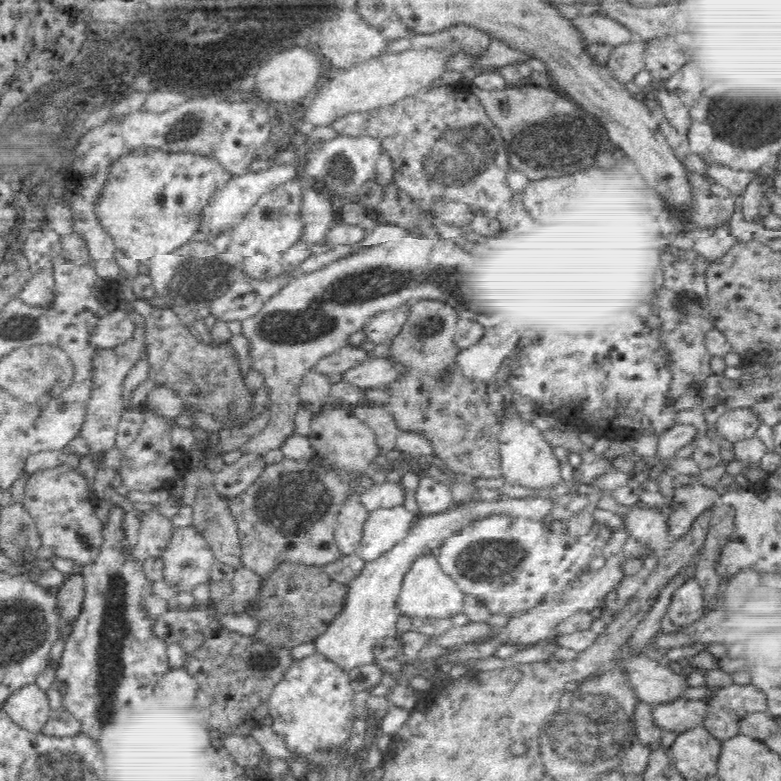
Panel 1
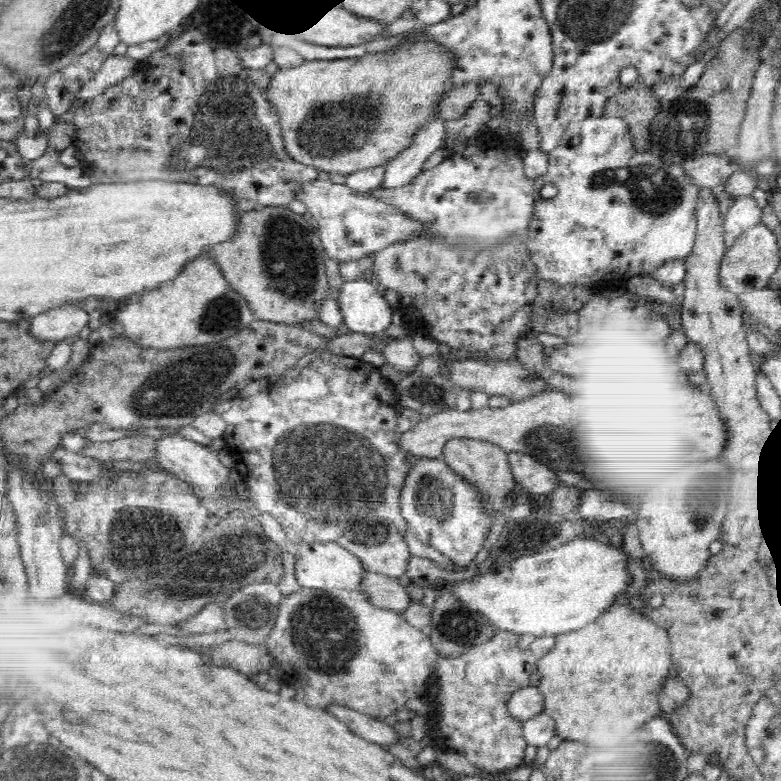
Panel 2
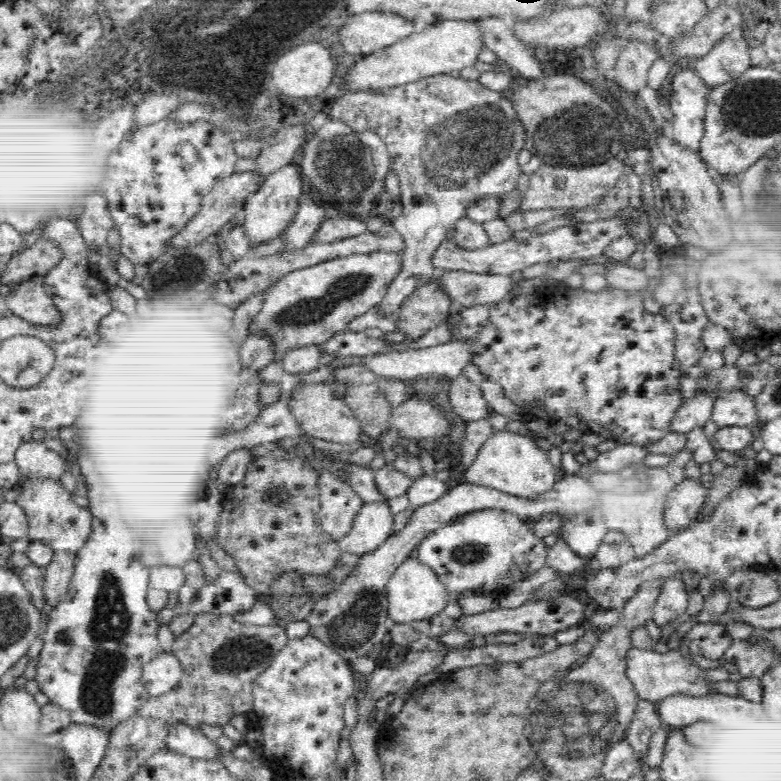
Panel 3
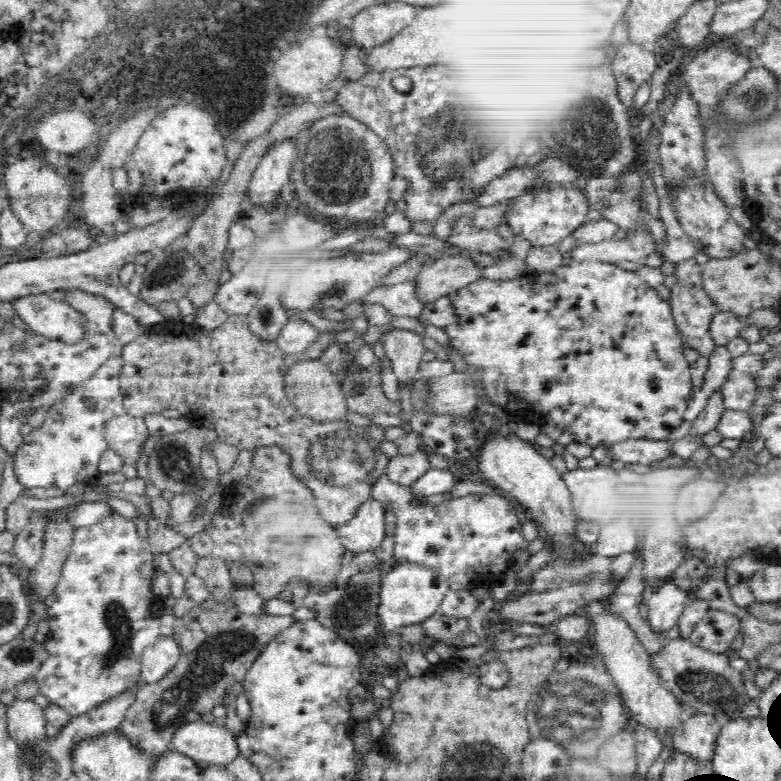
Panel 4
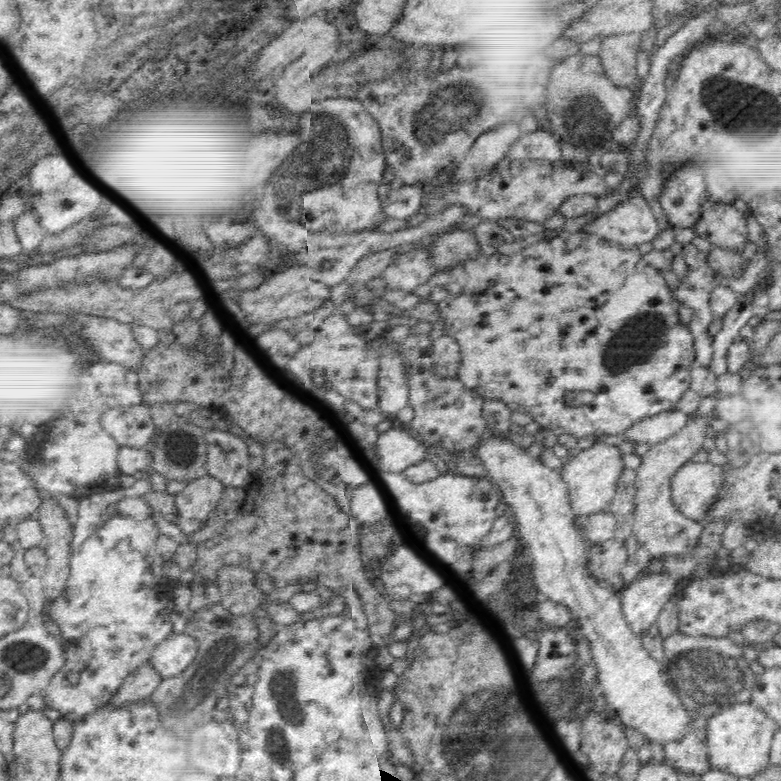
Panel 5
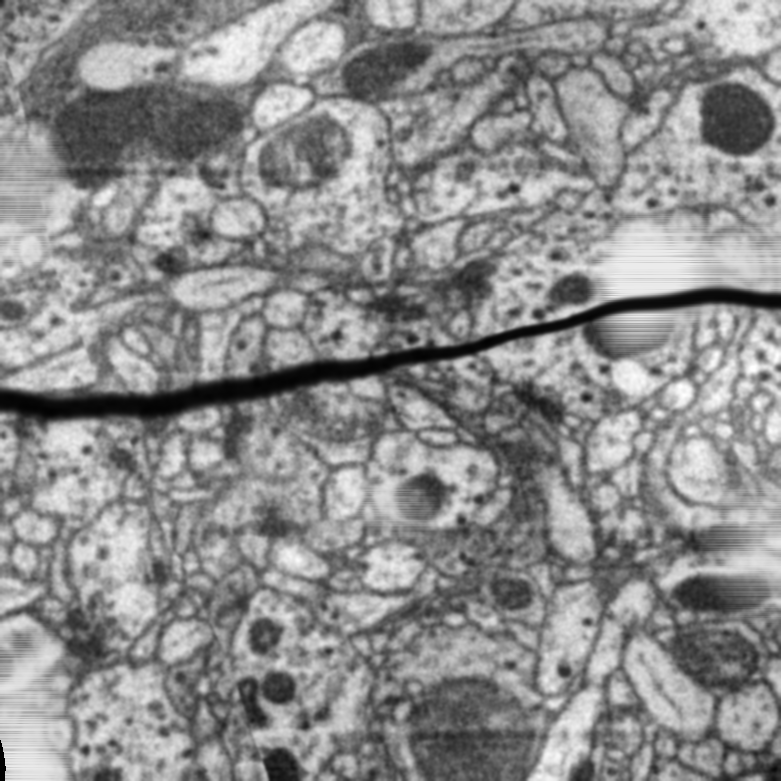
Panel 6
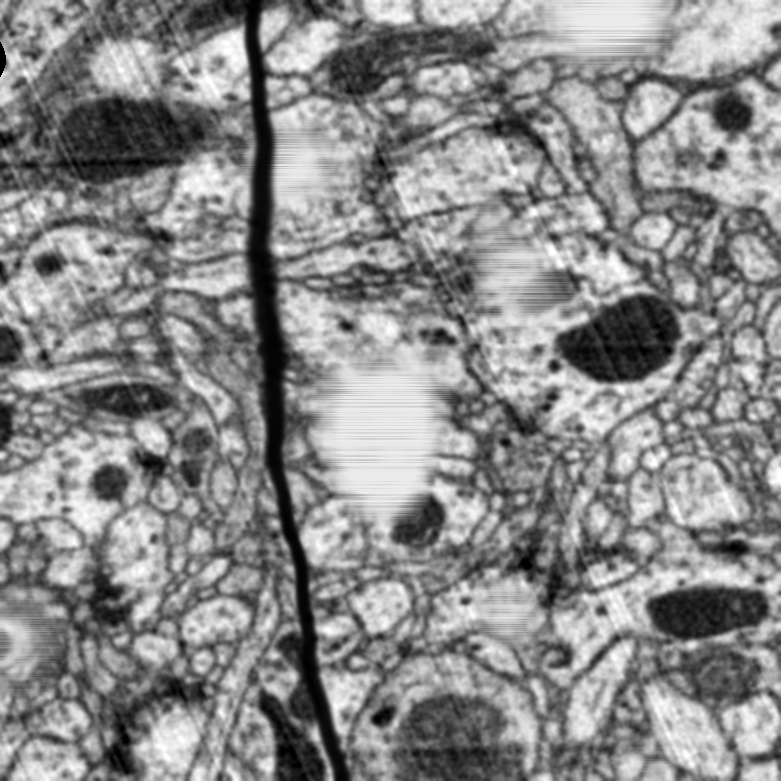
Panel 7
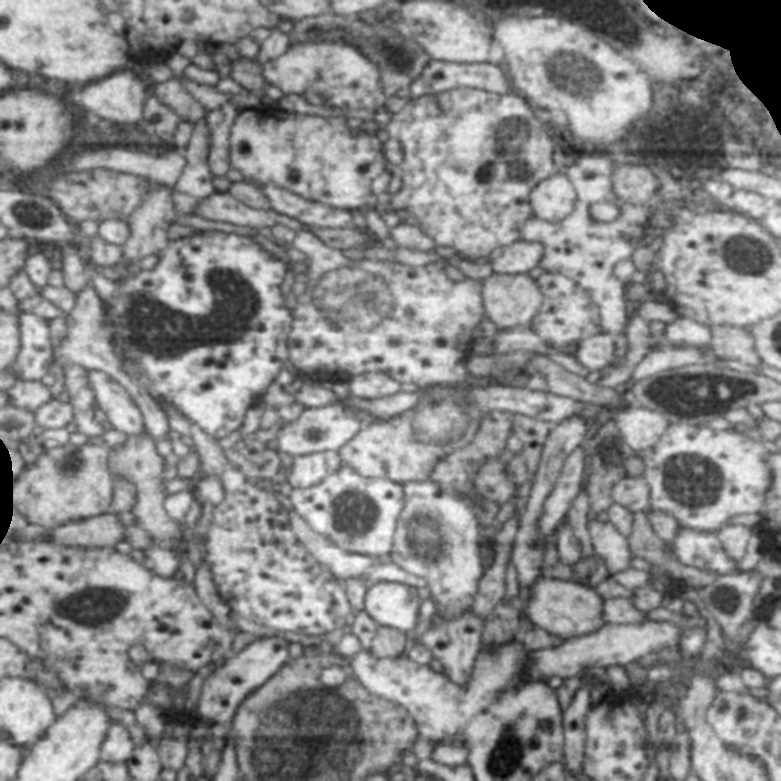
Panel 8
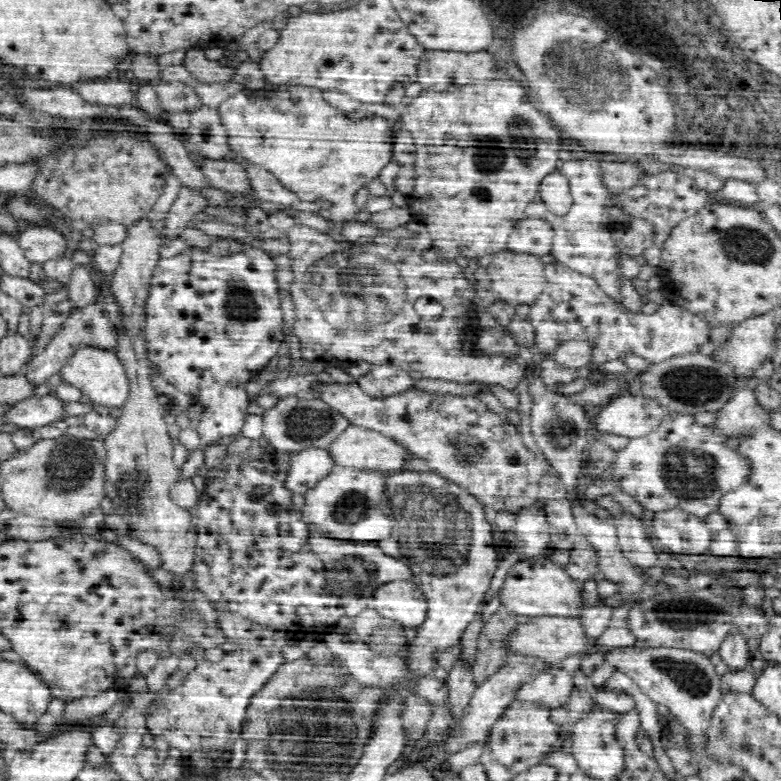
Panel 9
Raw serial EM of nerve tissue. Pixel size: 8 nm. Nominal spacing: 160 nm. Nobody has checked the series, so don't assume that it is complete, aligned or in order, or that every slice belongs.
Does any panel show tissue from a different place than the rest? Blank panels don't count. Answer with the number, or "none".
2

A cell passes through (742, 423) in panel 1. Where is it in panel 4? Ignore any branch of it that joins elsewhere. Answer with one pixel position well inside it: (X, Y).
(740, 392)

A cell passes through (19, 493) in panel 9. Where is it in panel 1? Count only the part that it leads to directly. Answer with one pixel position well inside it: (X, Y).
(694, 501)

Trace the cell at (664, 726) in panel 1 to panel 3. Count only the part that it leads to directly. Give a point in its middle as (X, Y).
(731, 713)

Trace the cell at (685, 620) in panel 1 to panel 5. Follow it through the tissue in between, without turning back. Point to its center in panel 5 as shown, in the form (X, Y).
(644, 600)

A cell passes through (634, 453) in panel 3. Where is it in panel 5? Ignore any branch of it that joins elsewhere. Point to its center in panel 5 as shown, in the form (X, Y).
(653, 431)

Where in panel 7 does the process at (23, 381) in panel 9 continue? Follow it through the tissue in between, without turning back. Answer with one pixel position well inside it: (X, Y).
(729, 404)

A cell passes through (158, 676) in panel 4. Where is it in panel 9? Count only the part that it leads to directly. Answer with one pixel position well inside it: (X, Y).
(534, 589)

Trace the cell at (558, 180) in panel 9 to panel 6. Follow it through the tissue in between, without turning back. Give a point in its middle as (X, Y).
(242, 218)

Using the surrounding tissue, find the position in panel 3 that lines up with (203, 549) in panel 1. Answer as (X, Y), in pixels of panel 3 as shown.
(191, 550)

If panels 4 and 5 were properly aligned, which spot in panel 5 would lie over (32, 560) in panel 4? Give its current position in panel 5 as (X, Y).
(42, 570)

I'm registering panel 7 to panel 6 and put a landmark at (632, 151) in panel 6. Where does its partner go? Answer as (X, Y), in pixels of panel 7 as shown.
(628, 152)

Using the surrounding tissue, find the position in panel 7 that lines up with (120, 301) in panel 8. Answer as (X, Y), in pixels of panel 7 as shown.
(653, 302)

